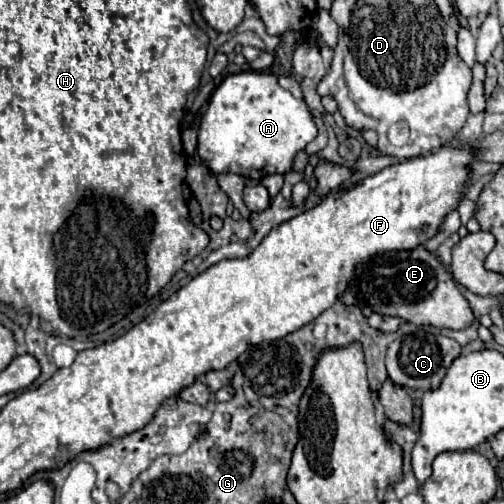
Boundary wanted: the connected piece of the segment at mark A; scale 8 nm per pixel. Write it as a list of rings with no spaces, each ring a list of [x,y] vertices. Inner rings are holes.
[[[269,72],[229,74],[209,98],[209,106],[197,126],[197,154],[213,174],[239,174],[261,180],[269,174],[293,170],[297,152],[317,136],[311,112],[303,100],[293,98]]]

